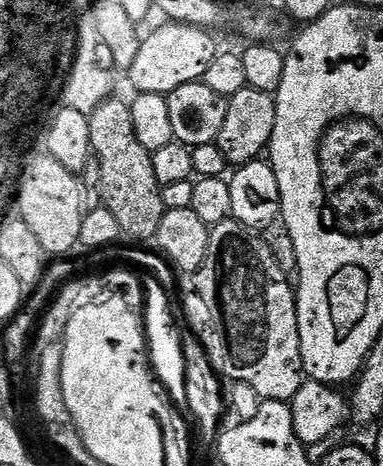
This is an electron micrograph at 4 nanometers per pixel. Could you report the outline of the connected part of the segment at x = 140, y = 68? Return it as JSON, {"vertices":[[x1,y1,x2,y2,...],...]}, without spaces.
{"vertices":[[175,21,165,24,165,27,160,27,141,38,138,53,126,72,126,79,132,82,133,92,167,97,171,91,178,89,178,85,201,82,206,73,206,65,214,61,218,44,208,36,211,34,205,28]]}

